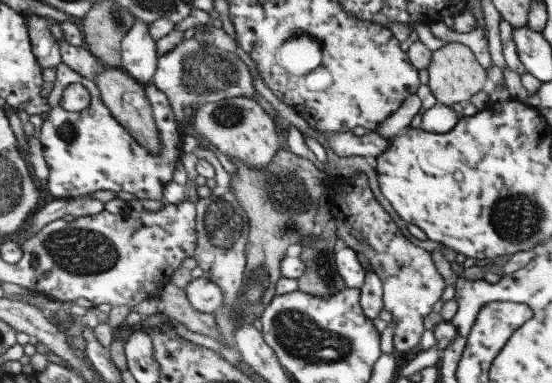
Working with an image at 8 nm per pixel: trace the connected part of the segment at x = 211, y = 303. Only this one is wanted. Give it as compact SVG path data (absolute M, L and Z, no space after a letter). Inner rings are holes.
M203 277L190 280L183 291L186 300L198 312L212 313L213 310L222 305L221 290Z

